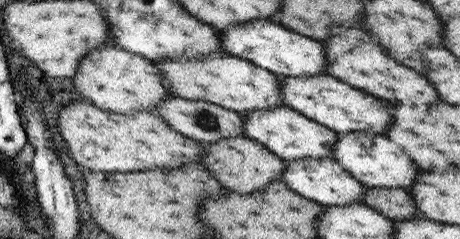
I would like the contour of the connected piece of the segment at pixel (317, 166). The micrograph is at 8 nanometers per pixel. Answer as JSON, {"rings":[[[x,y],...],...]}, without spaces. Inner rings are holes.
{"rings":[[[307,157],[287,161],[286,169],[282,172],[281,182],[288,184],[291,190],[305,198],[324,206],[349,206],[362,204],[364,192],[368,189],[362,182],[347,172],[335,159]]]}

